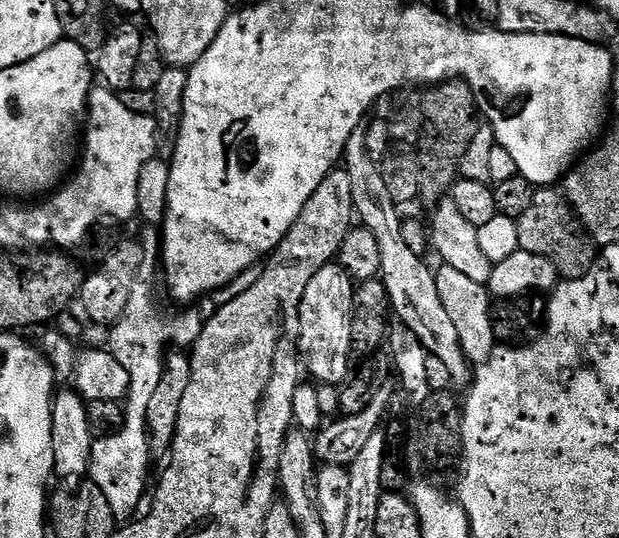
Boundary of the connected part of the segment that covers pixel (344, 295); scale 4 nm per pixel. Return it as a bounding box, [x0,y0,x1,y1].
[297,264,354,387]

